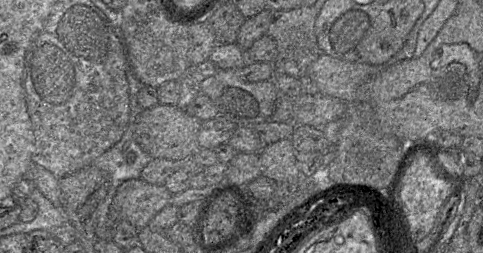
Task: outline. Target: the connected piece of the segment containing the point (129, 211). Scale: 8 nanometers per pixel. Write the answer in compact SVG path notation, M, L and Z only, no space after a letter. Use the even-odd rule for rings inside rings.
M141 178L123 182L112 202L122 220L140 230L148 226L153 217L171 202L172 194L164 185L145 182Z

